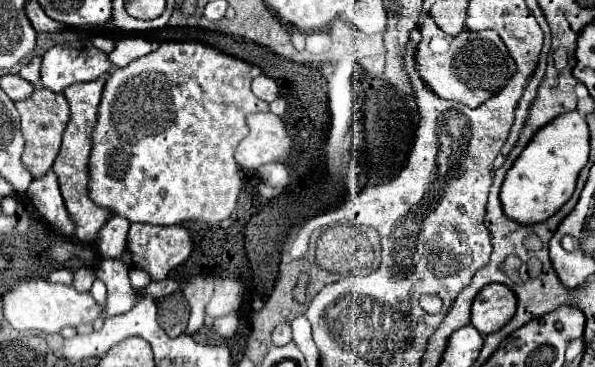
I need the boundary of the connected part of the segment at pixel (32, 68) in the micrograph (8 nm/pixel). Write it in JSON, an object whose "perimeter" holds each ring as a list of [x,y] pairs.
{"perimeter":[[[35,55],[27,65],[23,65],[23,67],[21,67],[19,75],[21,75],[23,79],[27,79],[29,83],[39,85],[39,67],[41,67],[41,57],[37,57],[37,55]]]}

